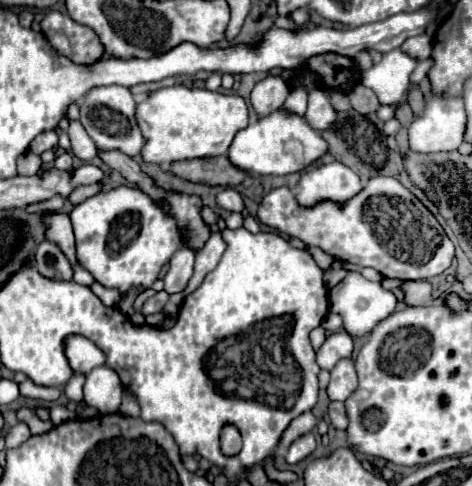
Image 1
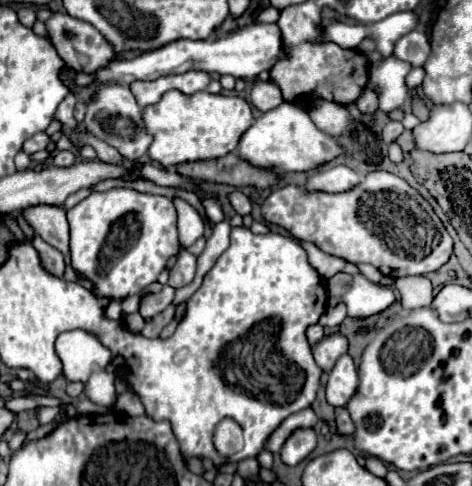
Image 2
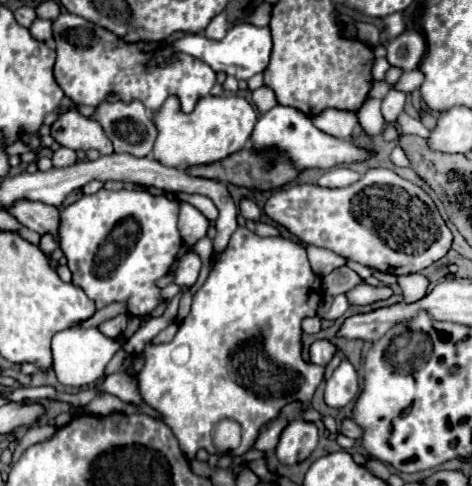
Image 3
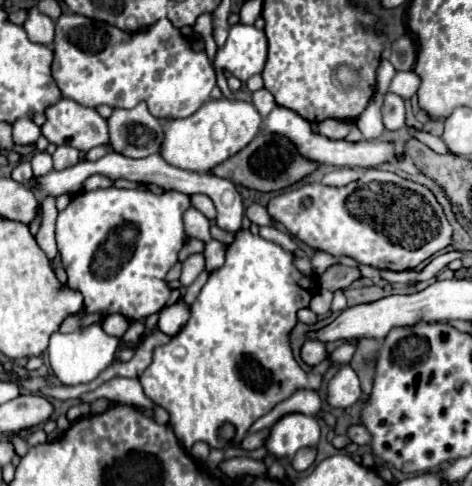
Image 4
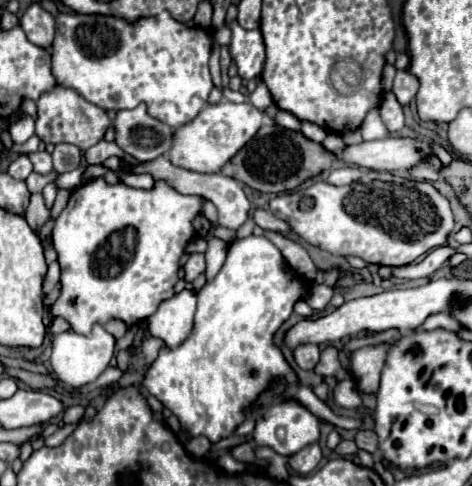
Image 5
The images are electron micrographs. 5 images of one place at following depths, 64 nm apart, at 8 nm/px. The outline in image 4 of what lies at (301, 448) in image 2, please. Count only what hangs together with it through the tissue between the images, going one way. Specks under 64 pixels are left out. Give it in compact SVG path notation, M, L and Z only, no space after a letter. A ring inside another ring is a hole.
M290 414L278 420L266 442L268 454L292 460L300 448L314 448L320 440L320 426L314 416Z

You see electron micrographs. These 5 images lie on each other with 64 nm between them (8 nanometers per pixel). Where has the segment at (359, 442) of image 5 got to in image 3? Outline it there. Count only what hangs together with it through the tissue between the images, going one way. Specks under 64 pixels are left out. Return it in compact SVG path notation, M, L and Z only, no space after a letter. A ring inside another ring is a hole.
M344 418L344 420L342 420L342 428L340 428L340 432L342 432L344 436L352 438L352 440L358 440L358 438L362 436L362 430L356 426L356 422L354 422L352 418Z

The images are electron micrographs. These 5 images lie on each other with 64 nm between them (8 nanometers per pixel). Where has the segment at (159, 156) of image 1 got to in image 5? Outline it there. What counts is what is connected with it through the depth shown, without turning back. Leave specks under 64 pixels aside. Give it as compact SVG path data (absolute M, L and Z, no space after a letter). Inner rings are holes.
M248 102L208 104L200 110L200 114L194 120L190 120L188 124L182 124L174 132L168 158L172 160L172 164L186 168L186 170L206 172L206 174L220 172L220 168L258 132L258 128L262 126L262 118L264 118L264 114ZM216 124L224 124L224 130L220 134L214 134L214 130L212 130Z

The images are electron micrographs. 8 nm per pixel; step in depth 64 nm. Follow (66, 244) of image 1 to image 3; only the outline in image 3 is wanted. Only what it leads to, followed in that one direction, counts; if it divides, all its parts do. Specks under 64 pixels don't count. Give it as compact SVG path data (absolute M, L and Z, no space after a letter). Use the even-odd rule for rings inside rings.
M18 200L14 206L6 208L20 224L38 232L40 236L52 234L58 244L58 228L60 228L60 210L56 206L48 206L42 202Z

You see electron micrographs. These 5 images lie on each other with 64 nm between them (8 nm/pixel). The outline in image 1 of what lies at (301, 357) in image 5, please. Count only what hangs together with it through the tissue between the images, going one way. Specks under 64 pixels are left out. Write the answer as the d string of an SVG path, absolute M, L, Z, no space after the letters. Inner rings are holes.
M336 332L326 338L322 348L316 352L318 366L324 370L332 370L338 360L342 358L352 358L352 338L346 332Z

